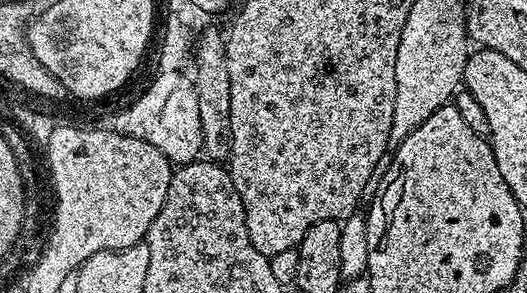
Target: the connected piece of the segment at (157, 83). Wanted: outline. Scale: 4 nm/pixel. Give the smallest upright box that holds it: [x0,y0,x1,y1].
[111,71,204,165]

